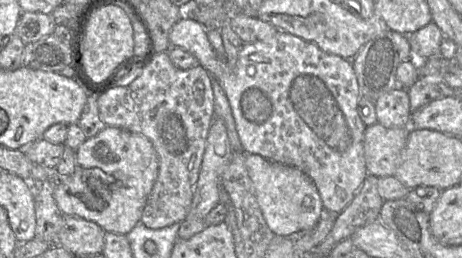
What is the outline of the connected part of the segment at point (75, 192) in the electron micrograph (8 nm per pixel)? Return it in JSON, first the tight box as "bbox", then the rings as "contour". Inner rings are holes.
{"bbox":[54,126,159,234],"contour":[[[106,126],[96,136],[86,139],[76,150],[74,172],[55,182],[54,199],[66,216],[79,216],[97,223],[105,232],[128,234],[141,220],[144,207],[157,179],[159,159],[152,142],[142,134]]]}

